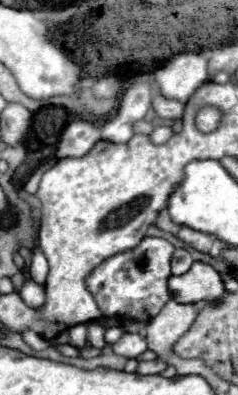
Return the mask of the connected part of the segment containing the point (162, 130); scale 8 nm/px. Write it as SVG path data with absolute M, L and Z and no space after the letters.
M159 126L159 128L153 130L151 140L153 140L155 144L163 144L163 142L167 142L171 136L173 136L173 128L171 128L171 126Z

